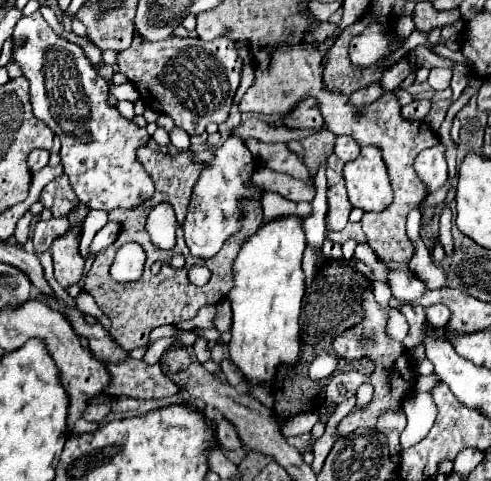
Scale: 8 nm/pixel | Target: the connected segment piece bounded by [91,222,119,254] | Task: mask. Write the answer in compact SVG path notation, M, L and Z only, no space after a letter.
M107 222L107 226L103 226L95 238L93 238L93 244L91 244L91 254L97 254L101 252L105 246L113 244L117 240L117 234L119 234L119 226L117 222Z

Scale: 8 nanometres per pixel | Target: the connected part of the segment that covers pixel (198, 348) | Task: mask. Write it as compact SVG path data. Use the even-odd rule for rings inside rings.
M197 338L197 342L193 344L193 352L195 352L195 356L197 356L197 360L203 364L203 362L207 362L209 360L209 348L207 348L207 340L203 340L203 338Z

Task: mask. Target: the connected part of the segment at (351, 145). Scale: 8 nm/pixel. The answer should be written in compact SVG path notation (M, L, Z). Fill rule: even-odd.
M337 136L337 138L335 138L335 148L333 148L333 152L335 152L343 162L349 162L349 160L355 160L355 158L359 156L361 146L359 146L353 138L349 138L349 136Z

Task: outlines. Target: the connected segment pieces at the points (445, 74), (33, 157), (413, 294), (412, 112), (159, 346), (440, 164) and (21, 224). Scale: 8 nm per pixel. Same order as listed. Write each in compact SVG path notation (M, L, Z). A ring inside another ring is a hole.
M433 68L429 72L429 78L427 78L429 86L433 90L445 90L449 88L449 82L451 82L451 70L443 70L443 68Z
M33 150L29 156L27 156L27 166L31 172L37 172L41 170L43 166L47 166L49 162L49 152L47 150Z
M399 268L389 270L389 282L387 284L389 284L395 298L407 300L407 302L419 298L427 290L423 280L419 280L415 274L411 274L407 270L399 270Z
M413 100L411 104L401 108L401 114L405 114L405 118L409 118L409 120L423 120L427 116L429 108L431 108L429 100Z
M174 335L169 338L166 337L156 340L148 347L147 352L143 357L143 361L149 365L159 362L165 350L174 343L176 338L177 336Z
M439 142L439 146L425 148L419 152L419 158L415 160L415 170L419 178L427 184L429 192L437 190L447 180L447 162L445 162L445 144Z
M28 210L18 221L14 236L17 238L17 242L19 245L24 245L28 238L29 238L29 232L30 232L30 224L33 219L33 214L30 210Z

